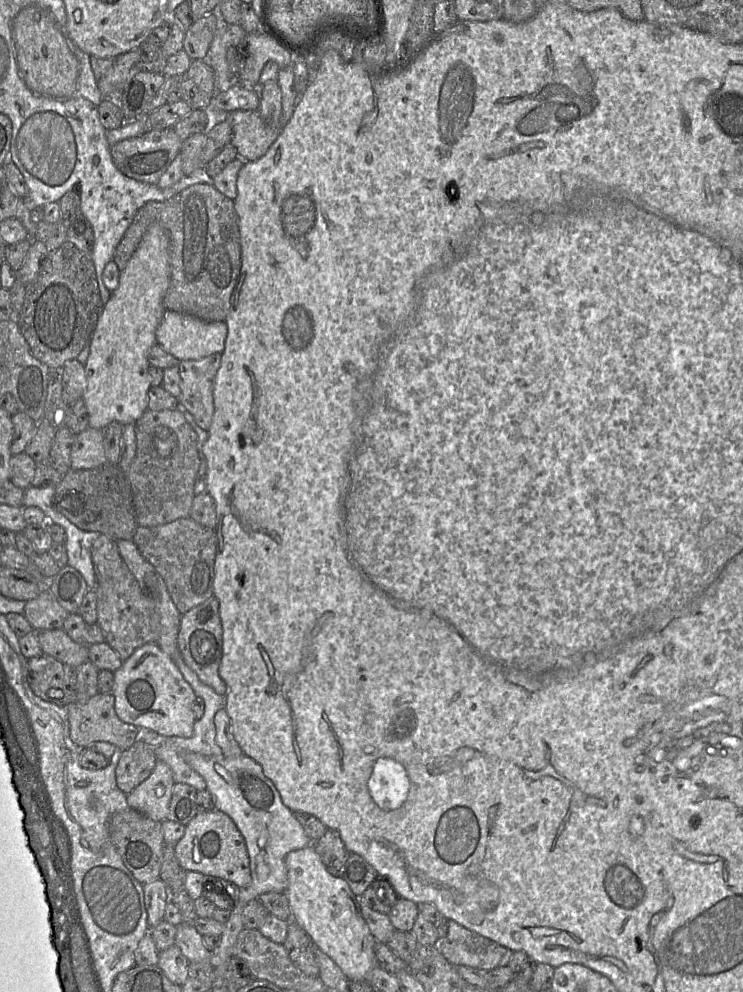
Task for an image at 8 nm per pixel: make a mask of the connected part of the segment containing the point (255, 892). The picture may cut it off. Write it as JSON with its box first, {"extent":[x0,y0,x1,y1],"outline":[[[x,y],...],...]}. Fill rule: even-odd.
{"extent":[185,753,311,974],"outline":[[[186,753],[185,761],[189,766],[200,774],[206,781],[207,790],[210,792],[215,809],[226,813],[237,825],[243,835],[250,860],[252,875],[251,884],[241,889],[239,901],[231,910],[229,920],[224,924],[224,930],[220,936],[220,945],[213,952],[213,966],[216,974],[217,967],[225,963],[233,956],[233,947],[237,941],[239,933],[244,929],[242,913],[249,901],[257,899],[259,895],[266,892],[284,892],[288,887],[288,877],[285,858],[288,853],[302,849],[311,844],[311,840],[306,835],[302,825],[296,819],[294,812],[286,807],[272,781],[267,778],[262,770],[262,766],[249,756],[242,754],[238,757],[208,757],[198,753]]]}

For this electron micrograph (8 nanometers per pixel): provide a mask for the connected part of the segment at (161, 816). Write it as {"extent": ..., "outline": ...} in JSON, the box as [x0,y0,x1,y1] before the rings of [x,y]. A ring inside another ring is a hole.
{"extent":[127,760,174,821],"outline":[[[158,760],[152,774],[127,794],[127,803],[154,821],[167,820],[174,784],[171,768]]]}

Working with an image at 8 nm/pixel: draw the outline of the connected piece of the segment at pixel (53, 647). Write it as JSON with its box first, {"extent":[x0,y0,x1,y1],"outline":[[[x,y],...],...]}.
{"extent":[36,628,89,668],"outline":[[[63,628],[36,632],[43,653],[73,668],[89,661],[89,645],[75,642]]]}

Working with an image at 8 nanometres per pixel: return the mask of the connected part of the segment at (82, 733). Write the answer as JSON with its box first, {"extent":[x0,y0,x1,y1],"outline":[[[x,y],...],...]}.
{"extent":[67,693,140,750],"outline":[[[97,693],[85,703],[73,703],[67,706],[70,737],[80,748],[87,748],[95,742],[109,742],[118,750],[130,748],[140,738],[139,727],[123,722],[115,711],[115,697],[112,693]]]}

